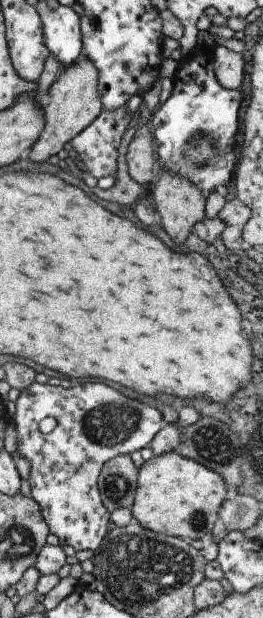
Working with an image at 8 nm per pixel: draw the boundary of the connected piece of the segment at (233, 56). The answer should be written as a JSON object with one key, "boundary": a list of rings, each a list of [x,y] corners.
{"boundary":[[[215,46],[212,51],[212,71],[218,85],[224,89],[241,88],[244,59],[226,47]]]}

